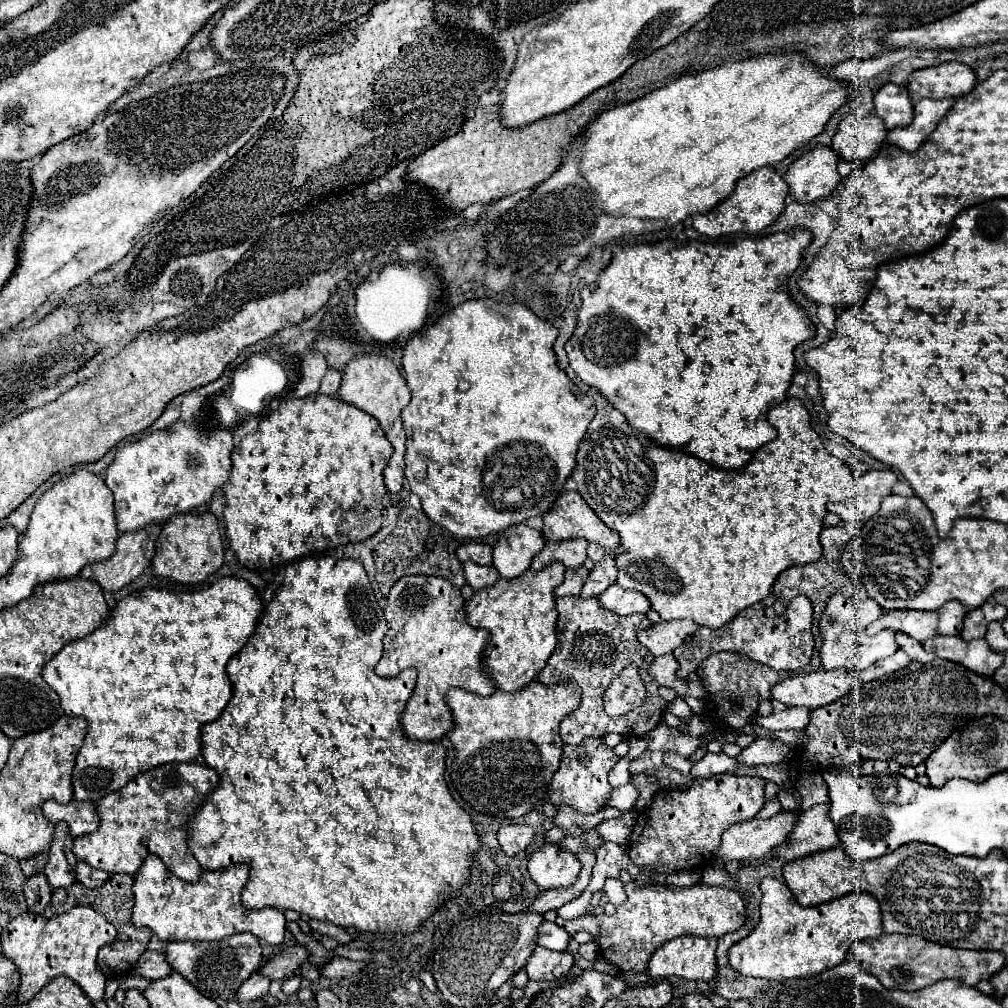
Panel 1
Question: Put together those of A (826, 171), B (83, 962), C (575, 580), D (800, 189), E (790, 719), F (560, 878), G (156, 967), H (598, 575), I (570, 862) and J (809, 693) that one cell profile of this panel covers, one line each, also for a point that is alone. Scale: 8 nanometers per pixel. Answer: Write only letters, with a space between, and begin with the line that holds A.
A D
B
C
E
F I
G
H
J

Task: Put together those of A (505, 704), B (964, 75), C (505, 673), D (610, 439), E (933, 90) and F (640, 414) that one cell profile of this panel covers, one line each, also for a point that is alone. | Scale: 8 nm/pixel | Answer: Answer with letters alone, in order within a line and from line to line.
A
B E
C
D
F

